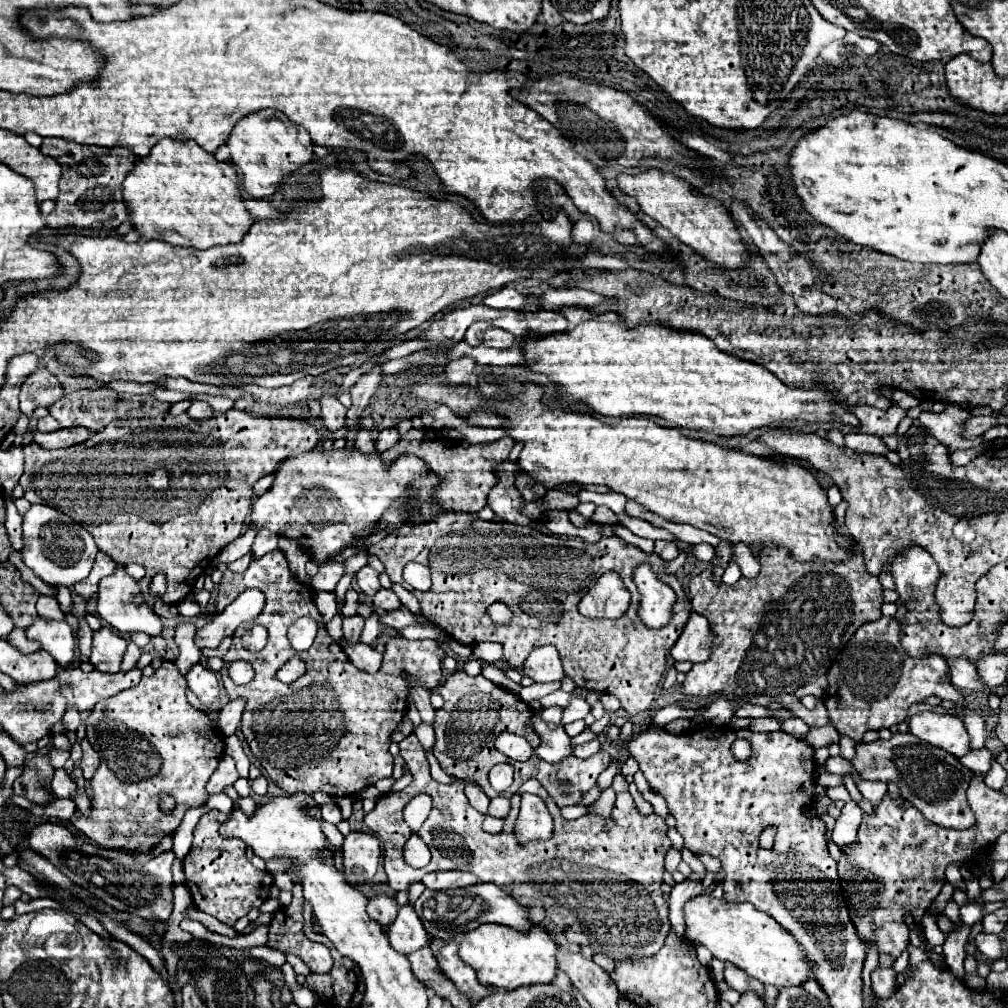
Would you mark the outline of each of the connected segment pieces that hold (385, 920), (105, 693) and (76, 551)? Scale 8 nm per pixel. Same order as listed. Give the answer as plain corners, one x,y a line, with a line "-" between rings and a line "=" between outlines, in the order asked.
379,892
375,898
371,898
369,900
369,918
373,918
373,922
377,922
383,930
387,930
389,922
393,922
393,918
397,918
395,898
391,898
385,892
=
79,668
59,670
57,678
61,680
61,692
67,696
69,706
77,706
79,712
91,710
99,700
105,700
121,690
129,690
137,686
141,680
141,670
133,668
129,672
119,674
103,674
103,672
83,672
=
33,504
29,512
23,516
23,536
25,536
23,562
41,580
49,584
61,584
67,588
89,576
95,556
99,552
99,546
95,544
93,536
81,524
73,522
63,512
43,504

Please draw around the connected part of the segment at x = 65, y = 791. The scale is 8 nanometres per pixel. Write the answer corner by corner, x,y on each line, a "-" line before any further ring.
61,768
61,770
55,770
51,788
53,788
53,794
55,794
57,798
71,798
71,794
75,792
75,782
73,782
73,780
67,776
67,772

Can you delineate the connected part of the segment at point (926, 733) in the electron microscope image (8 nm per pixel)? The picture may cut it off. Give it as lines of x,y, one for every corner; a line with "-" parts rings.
917,712
909,720
909,732
929,742
931,746
943,748
953,756
969,752
969,734
959,716
947,716
937,712

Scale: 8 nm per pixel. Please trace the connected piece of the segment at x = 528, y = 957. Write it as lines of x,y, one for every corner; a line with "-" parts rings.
499,924
479,926
477,930
463,934
459,944
459,958
475,970
477,980
483,986
493,986
497,990
515,990
529,984
549,984
557,972
555,952
557,946
543,928
533,928
529,934
523,934

